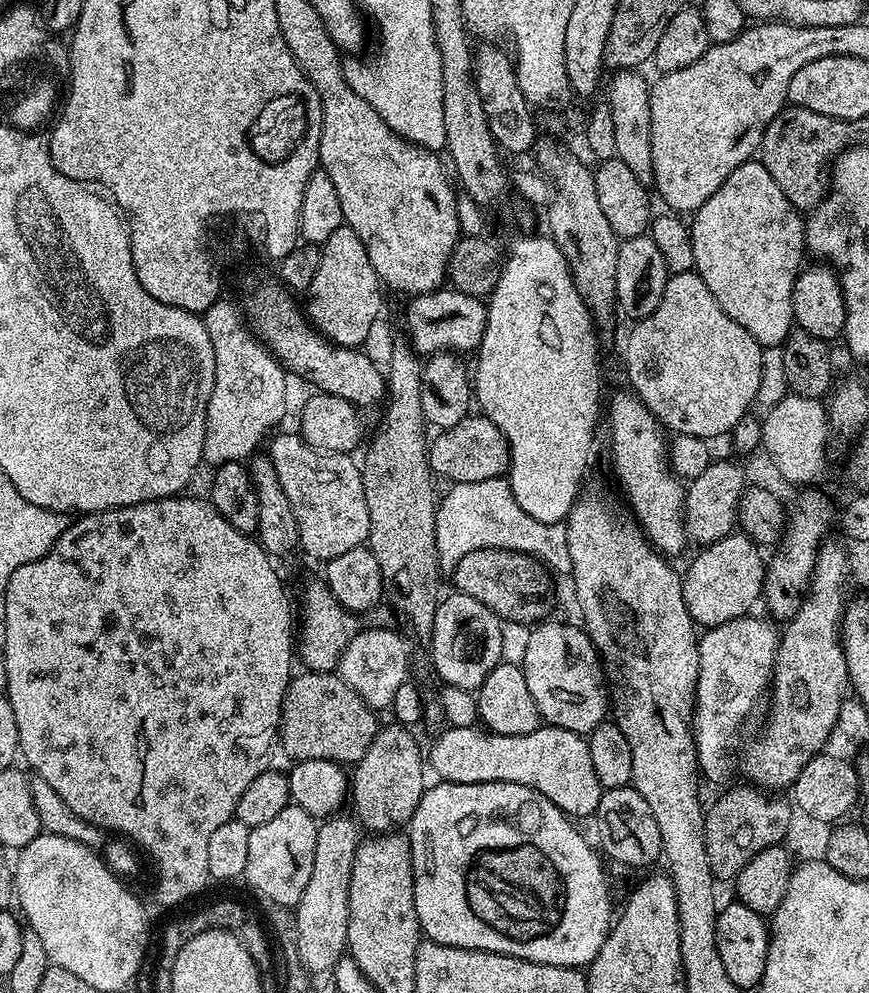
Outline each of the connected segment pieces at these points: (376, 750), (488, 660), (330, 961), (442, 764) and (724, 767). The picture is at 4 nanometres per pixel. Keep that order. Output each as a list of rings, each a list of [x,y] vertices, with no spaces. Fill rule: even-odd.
[[[395,722],[377,731],[370,750],[362,754],[350,772],[350,804],[356,807],[355,819],[361,829],[369,828],[372,834],[383,834],[400,830],[412,819],[414,810],[426,787],[426,756],[420,753],[420,744],[411,727]]]
[[[453,591],[451,595],[445,595],[441,599],[434,618],[434,630],[430,641],[432,664],[436,667],[437,674],[444,679],[445,685],[475,693],[482,686],[482,682],[486,682],[490,670],[494,670],[502,663],[503,656],[500,656],[504,652],[504,632],[500,629],[502,621],[478,598],[470,598],[470,594],[462,594],[458,591]]]
[[[333,814],[316,829],[314,842],[314,870],[310,873],[310,882],[302,890],[302,898],[296,903],[298,928],[298,954],[302,966],[309,974],[316,972],[331,973],[332,968],[345,955],[348,947],[348,919],[350,918],[350,870],[354,870],[354,854],[362,839],[358,824],[351,815]]]
[[[448,726],[445,729],[445,732],[432,744],[432,756],[430,752],[431,771],[433,768],[440,775],[437,777],[441,781],[450,784],[481,784],[497,780],[498,782],[514,782],[522,786],[530,786],[541,792],[546,798],[550,798],[550,802],[554,802],[554,806],[558,806],[569,818],[591,817],[600,804],[602,789],[598,782],[598,774],[594,774],[594,762],[590,762],[587,739],[579,732],[541,726],[530,734],[507,736],[487,731],[480,726],[470,728]]]
[[[749,614],[720,624],[717,628],[709,628],[699,637],[698,686],[696,687],[696,710],[692,713],[692,736],[696,739],[698,772],[707,783],[709,780],[712,784],[720,784],[723,780],[731,778],[732,768],[734,772],[734,757],[742,744],[740,731],[743,730],[748,715],[755,710],[760,695],[763,692],[765,695],[772,683],[776,652],[780,649],[780,632],[771,619],[763,620],[756,615]]]

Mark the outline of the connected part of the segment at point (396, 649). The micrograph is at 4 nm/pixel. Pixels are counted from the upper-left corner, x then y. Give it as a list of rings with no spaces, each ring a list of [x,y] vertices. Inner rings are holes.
[[[365,627],[356,633],[354,639],[346,646],[340,656],[338,674],[374,710],[391,709],[394,693],[408,679],[408,644],[395,632],[395,627],[377,628]]]

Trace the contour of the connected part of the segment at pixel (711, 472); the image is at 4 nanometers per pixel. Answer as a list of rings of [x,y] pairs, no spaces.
[[[713,459],[706,466],[702,474],[689,479],[684,493],[684,527],[693,541],[697,540],[697,545],[707,546],[726,538],[737,527],[736,511],[740,505],[740,499],[744,493],[746,481],[744,481],[744,472],[732,460]]]

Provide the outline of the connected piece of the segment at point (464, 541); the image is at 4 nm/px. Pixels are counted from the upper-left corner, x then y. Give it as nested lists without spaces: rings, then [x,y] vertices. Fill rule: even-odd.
[[[486,478],[486,482],[452,484],[449,492],[439,497],[436,505],[436,545],[441,569],[458,566],[466,554],[474,550],[501,548],[523,552],[547,566],[553,573],[571,573],[570,550],[566,547],[566,523],[547,524],[530,518],[518,502],[514,502],[512,487],[504,478]]]

